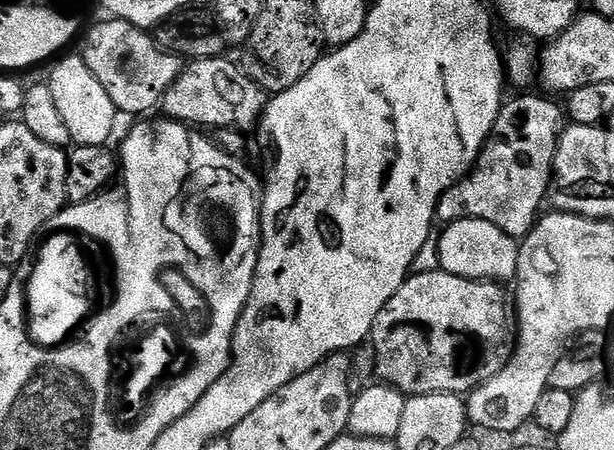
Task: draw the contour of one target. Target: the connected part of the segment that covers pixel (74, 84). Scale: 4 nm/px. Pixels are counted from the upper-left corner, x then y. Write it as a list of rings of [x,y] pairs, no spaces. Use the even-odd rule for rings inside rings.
[[[66,53],[52,63],[53,71],[47,75],[51,88],[51,97],[55,100],[67,128],[71,131],[73,142],[78,146],[103,146],[110,140],[113,129],[117,126],[119,112],[115,104],[111,104],[111,96],[107,96],[107,88],[95,80],[95,72],[87,68],[85,59],[80,53]]]

